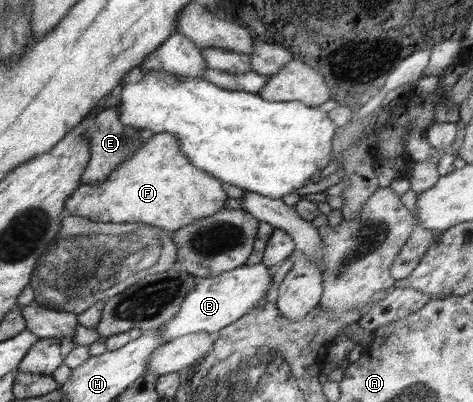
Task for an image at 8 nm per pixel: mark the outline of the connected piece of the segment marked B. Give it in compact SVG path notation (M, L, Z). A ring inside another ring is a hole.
M263 262L251 266L245 264L211 278L199 277L195 288L187 292L179 312L171 320L161 324L157 331L161 333L161 339L165 339L165 342L201 331L218 333L254 310L269 292L271 284L273 284L273 275L269 273L269 267Z

